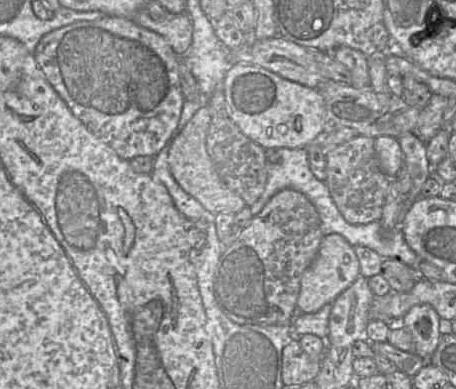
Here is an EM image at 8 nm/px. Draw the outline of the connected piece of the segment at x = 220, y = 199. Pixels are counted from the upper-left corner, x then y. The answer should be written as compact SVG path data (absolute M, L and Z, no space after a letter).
M206 106L200 107L171 144L168 154L169 170L178 185L205 210L213 214L236 214L246 207L246 203L221 180L207 152L206 140L210 123L209 109Z

